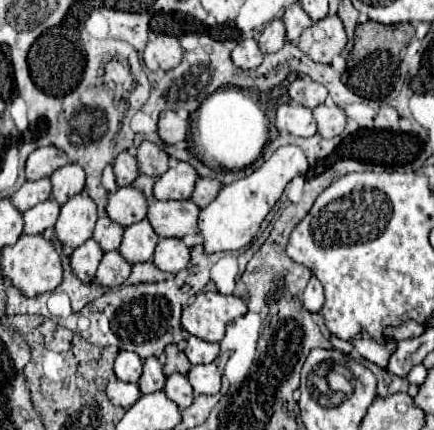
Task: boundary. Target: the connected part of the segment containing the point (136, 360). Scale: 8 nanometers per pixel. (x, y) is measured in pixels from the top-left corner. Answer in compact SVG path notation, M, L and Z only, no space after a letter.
M119 352L115 360L115 374L123 382L139 382L143 360L133 352Z

